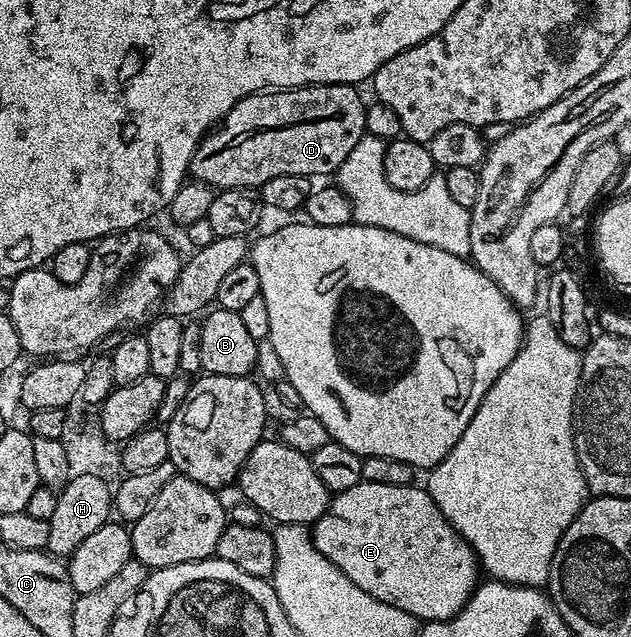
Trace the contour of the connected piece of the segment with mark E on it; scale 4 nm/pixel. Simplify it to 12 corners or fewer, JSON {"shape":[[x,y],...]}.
{"shape":[[361,482],[313,524],[357,589],[452,619],[475,550],[418,485]]}

